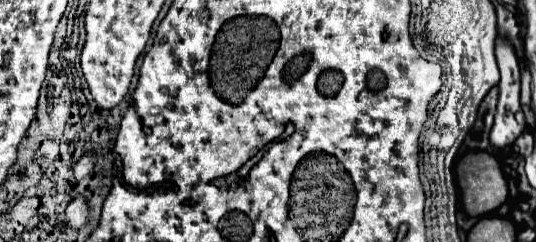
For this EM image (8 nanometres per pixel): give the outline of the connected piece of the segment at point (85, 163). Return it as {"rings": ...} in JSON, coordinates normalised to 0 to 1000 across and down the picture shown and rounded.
{"rings":[[[157,640],[136,686],[136,715],[144,744],[160,731],[175,698],[175,649],[172,640]]]}

